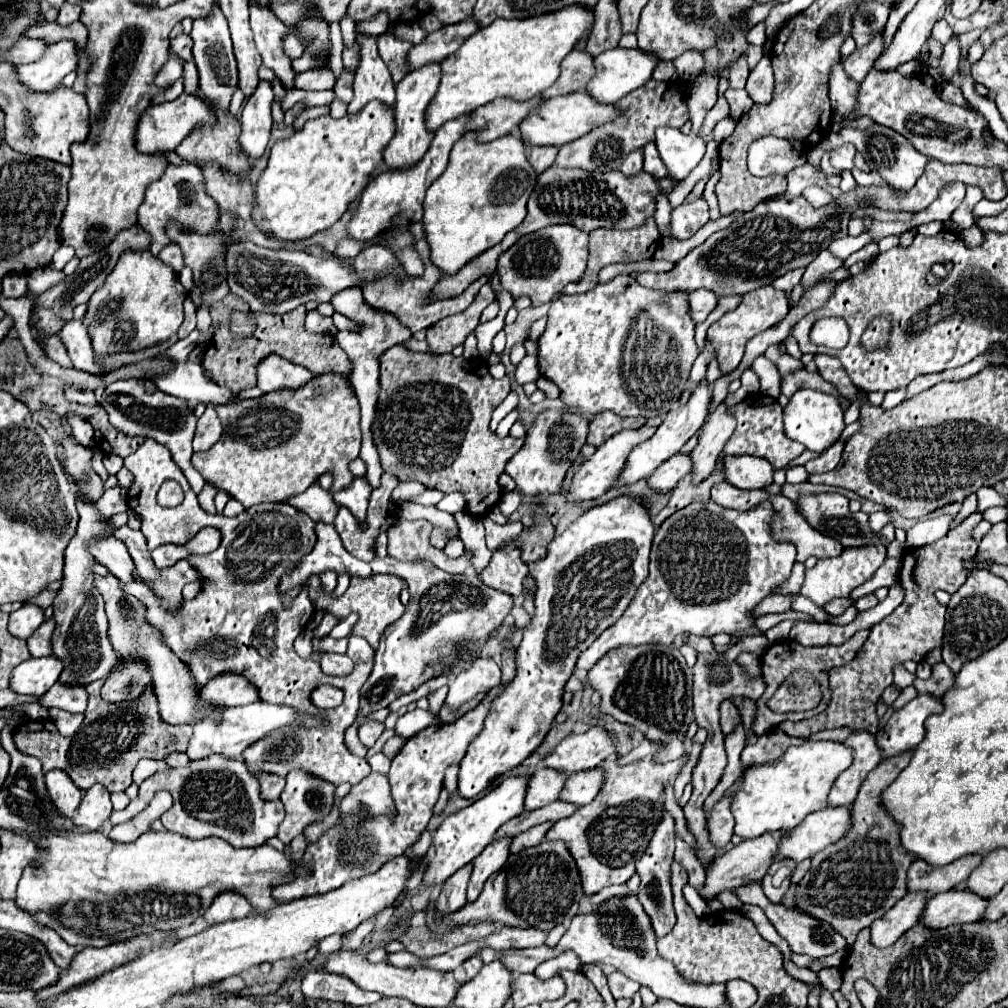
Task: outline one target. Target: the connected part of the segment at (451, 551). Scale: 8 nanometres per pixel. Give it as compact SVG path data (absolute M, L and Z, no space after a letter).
M451 536L449 538L449 544L445 544L445 554L451 556L451 558L457 558L463 554L463 540L459 536Z

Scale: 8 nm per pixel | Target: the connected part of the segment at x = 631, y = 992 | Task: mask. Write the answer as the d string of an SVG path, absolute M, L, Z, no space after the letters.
M621 972L609 974L607 980L609 980L609 984L611 984L611 994L613 994L615 1000L617 1000L617 998L633 998L633 996L637 994L637 990L639 990L639 984L633 982L631 978L627 978L627 976L621 974Z

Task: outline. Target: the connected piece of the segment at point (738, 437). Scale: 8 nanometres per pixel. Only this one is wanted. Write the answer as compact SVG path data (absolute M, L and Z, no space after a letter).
M753 394L749 398L745 398L743 402L735 404L733 414L737 418L737 428L735 428L733 436L727 440L723 454L725 456L749 454L749 456L759 456L759 458L769 460L775 468L781 468L781 470L775 470L775 484L783 486L785 484L785 470L783 468L803 452L803 446L785 436L783 408L779 406L779 402L767 394Z

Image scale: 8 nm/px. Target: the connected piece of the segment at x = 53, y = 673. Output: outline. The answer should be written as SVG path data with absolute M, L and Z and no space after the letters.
M55 656L29 658L21 662L11 674L11 686L19 694L43 696L61 676L63 662Z

